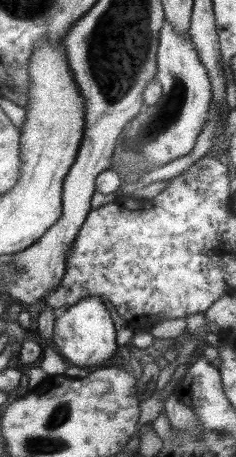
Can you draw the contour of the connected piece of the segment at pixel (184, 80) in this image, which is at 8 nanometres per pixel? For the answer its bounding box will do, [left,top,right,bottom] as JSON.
[120,23,212,174]

